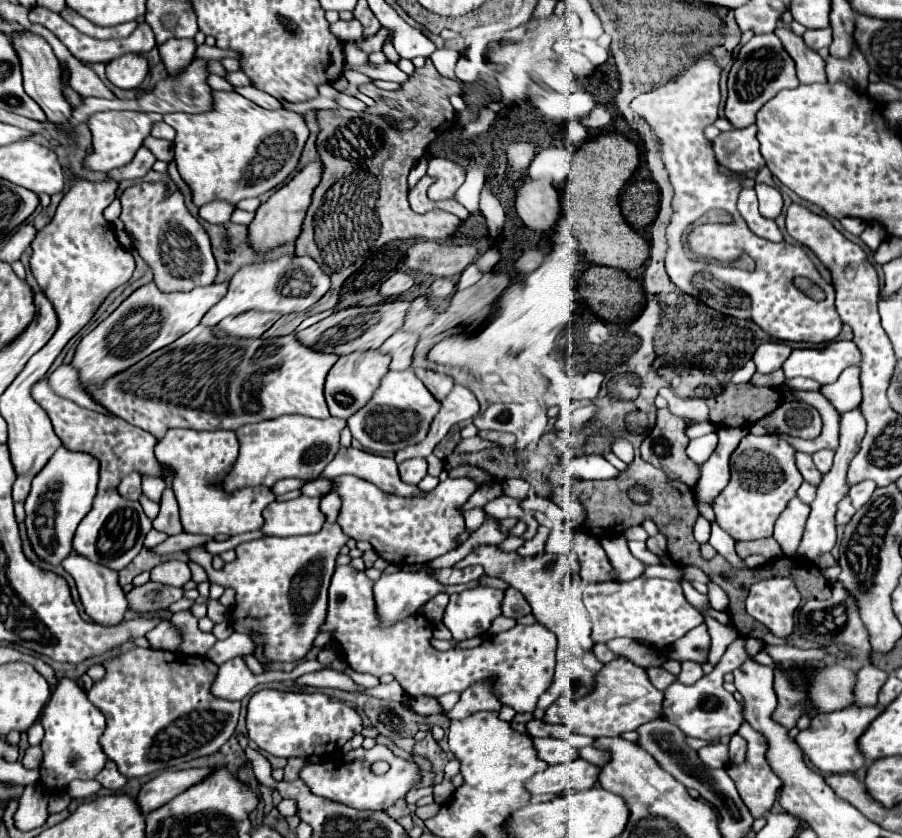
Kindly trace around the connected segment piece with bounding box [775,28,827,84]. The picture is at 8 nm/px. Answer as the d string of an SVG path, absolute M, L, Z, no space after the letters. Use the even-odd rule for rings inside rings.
M777 28L775 34L783 42L787 54L793 58L797 66L797 78L801 84L815 84L815 82L827 82L825 74L825 62L815 50L809 50L803 44L801 36L795 36L789 28Z

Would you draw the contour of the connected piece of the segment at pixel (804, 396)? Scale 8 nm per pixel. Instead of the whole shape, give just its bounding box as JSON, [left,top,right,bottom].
[769,384,839,454]

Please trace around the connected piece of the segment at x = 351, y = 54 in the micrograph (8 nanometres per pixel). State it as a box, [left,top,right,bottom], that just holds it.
[345,42,369,66]

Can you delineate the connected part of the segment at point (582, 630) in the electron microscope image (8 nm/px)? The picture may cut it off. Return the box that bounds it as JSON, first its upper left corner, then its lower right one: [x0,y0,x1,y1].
[457,546,603,698]

